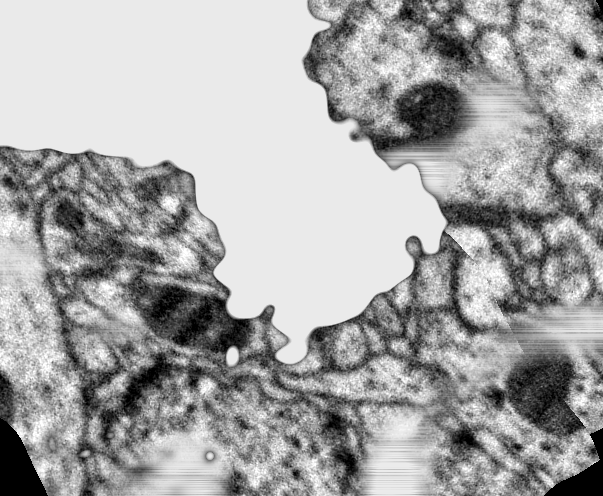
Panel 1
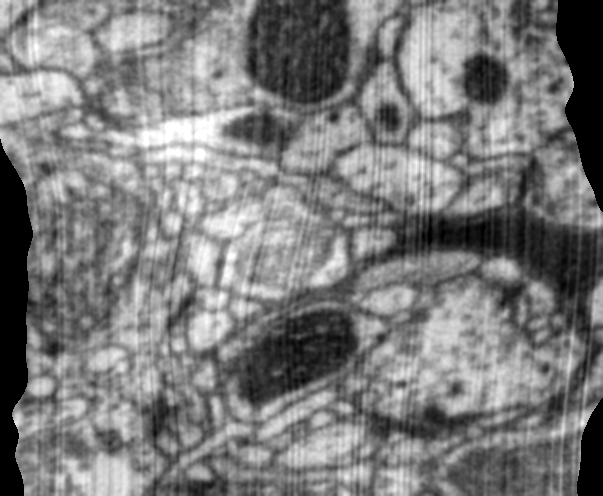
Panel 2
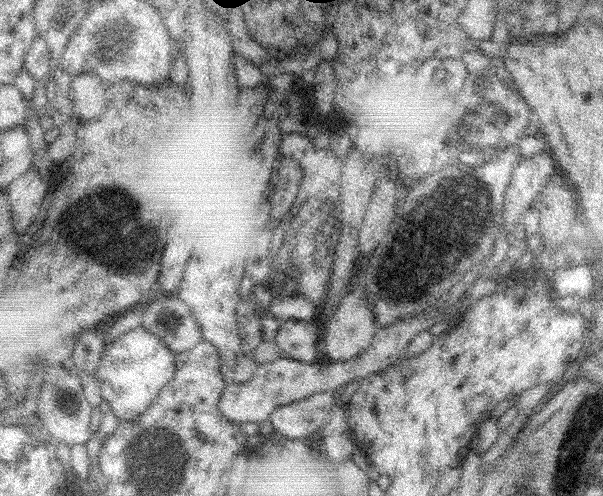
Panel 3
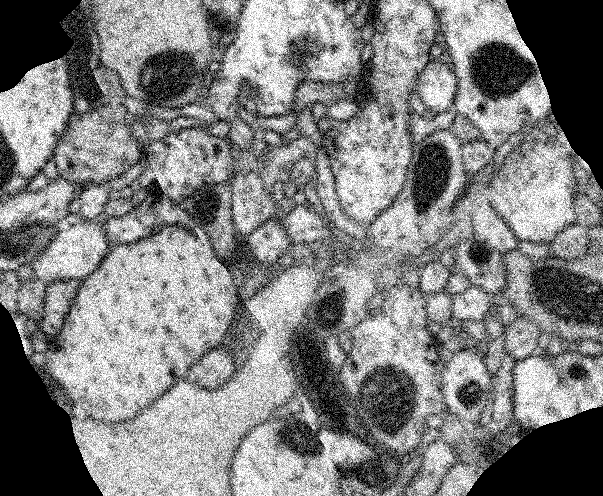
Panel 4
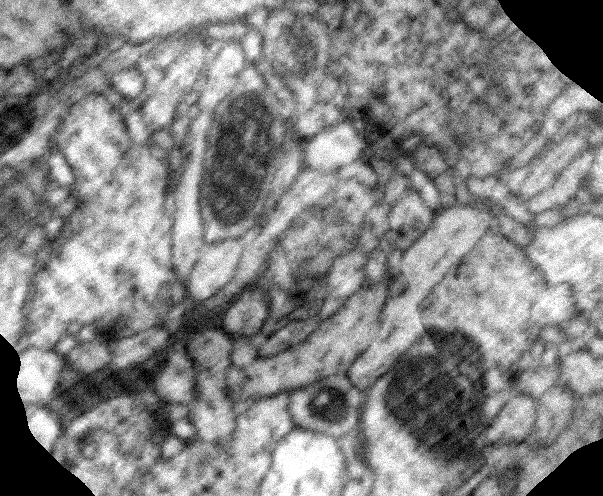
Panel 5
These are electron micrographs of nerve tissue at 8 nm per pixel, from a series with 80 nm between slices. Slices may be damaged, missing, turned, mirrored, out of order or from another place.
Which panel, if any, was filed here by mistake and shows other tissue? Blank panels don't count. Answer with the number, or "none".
4

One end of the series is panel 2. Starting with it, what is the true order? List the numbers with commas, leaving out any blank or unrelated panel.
2, 5, 3, 1

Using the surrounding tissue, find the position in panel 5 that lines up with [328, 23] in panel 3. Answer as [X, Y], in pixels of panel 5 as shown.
[461, 70]

